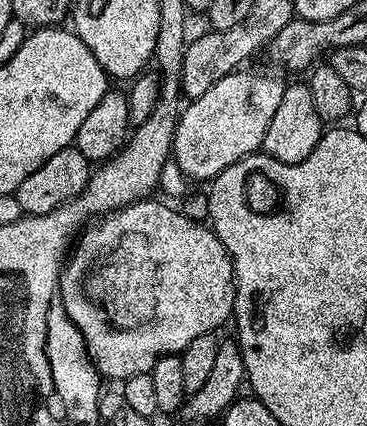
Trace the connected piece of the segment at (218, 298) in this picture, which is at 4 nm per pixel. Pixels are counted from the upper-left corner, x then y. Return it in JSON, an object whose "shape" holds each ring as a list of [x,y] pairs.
{"shape":[[[156,199],[138,201],[132,205],[126,205],[124,209],[118,209],[112,213],[104,213],[102,217],[92,220],[78,234],[73,248],[69,253],[69,260],[64,264],[63,276],[59,278],[59,293],[63,296],[63,306],[71,322],[83,332],[83,341],[87,345],[87,357],[94,365],[96,373],[100,378],[112,377],[116,383],[122,383],[130,379],[133,375],[150,373],[151,368],[157,363],[157,359],[170,357],[183,352],[197,335],[215,333],[218,325],[223,325],[232,320],[235,312],[235,272],[231,256],[227,253],[227,248],[217,239],[217,235],[206,224],[198,225],[191,217],[186,217],[183,213],[178,213],[175,209],[170,209],[167,205],[162,205]]]}

